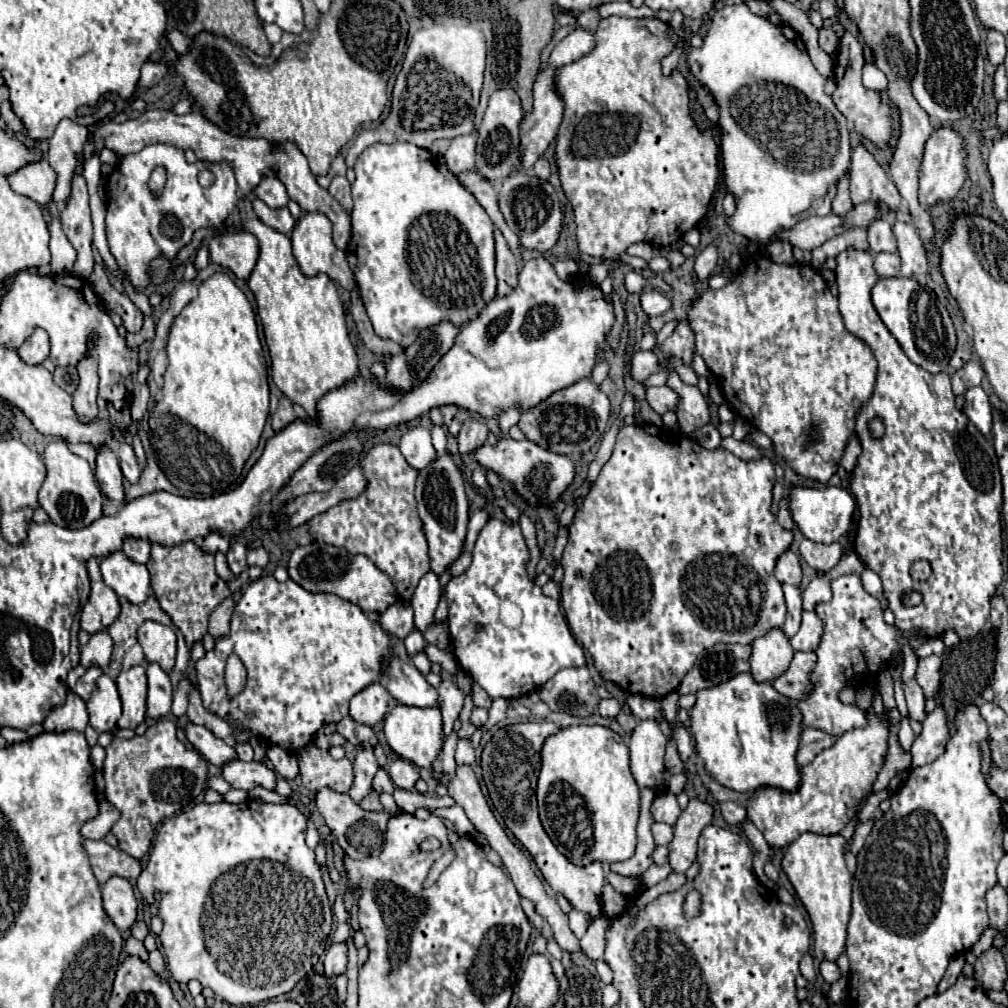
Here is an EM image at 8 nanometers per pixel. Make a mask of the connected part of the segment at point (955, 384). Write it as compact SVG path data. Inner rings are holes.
M972 356L964 368L960 368L952 374L952 390L954 390L954 394L964 394L968 388L980 386L982 378L984 378L984 368L982 368L980 360L976 356Z

